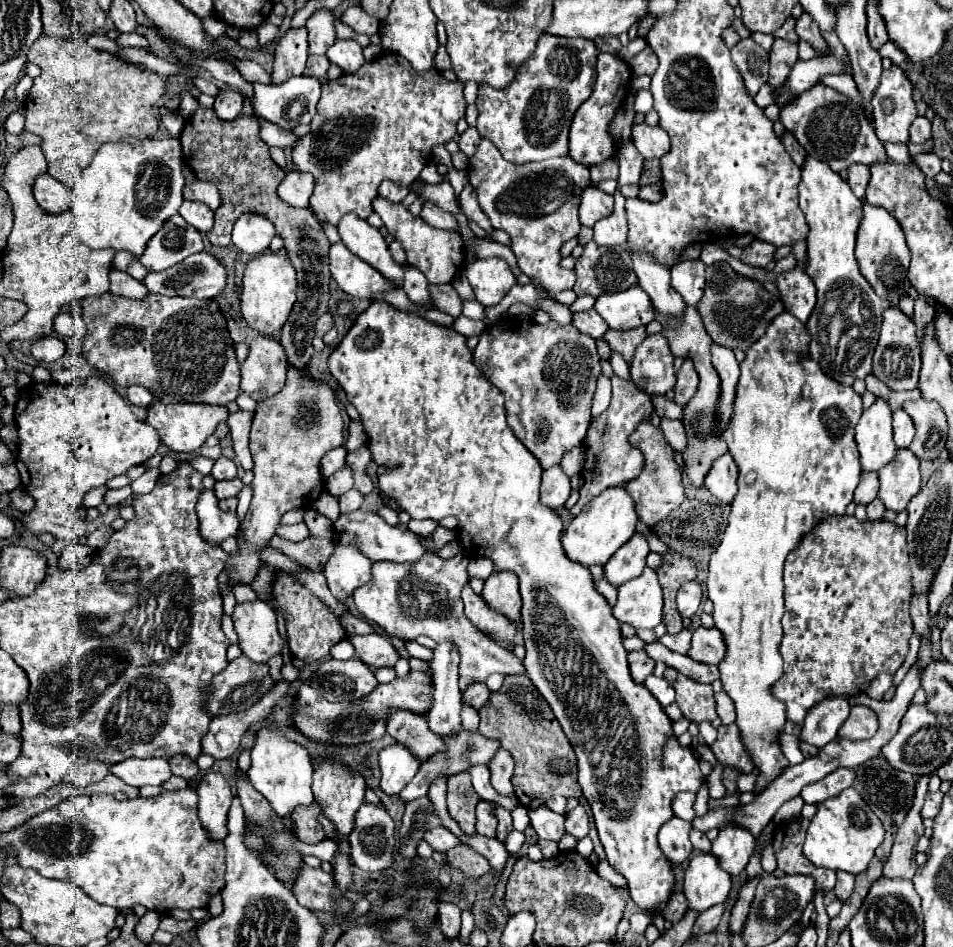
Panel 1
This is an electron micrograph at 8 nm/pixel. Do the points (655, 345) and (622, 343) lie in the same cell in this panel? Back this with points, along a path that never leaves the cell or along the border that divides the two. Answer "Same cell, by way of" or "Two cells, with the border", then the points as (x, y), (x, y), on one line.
Two cells, with the border (629, 365), (633, 362), (633, 357), (635, 351), (637, 350), (637, 347), (646, 339), (647, 335)

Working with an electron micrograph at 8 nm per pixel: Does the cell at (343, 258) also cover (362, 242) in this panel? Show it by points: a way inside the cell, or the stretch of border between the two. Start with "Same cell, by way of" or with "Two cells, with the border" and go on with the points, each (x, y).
Two cells, with the border (341, 241), (346, 249), (360, 257), (364, 262), (367, 262), (367, 265), (375, 268), (383, 277)

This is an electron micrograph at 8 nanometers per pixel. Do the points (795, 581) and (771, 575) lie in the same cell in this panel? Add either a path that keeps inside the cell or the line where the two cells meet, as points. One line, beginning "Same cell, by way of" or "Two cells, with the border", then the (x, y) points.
Two cells, with the border (783, 635), (781, 621), (785, 614), (785, 584), (783, 581), (785, 561), (794, 550), (798, 549), (802, 538), (813, 530)

